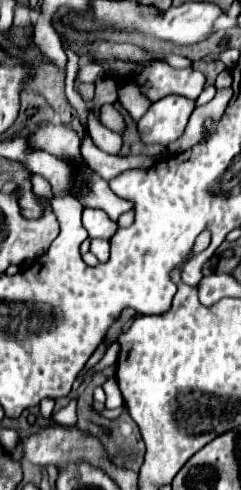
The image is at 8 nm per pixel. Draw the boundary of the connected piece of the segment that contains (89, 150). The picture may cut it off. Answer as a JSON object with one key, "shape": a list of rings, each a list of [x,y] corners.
{"shape":[[[85,134],[85,140],[81,144],[81,156],[83,156],[85,164],[105,180],[111,180],[111,178],[119,176],[121,172],[125,172],[129,168],[135,168],[135,164],[137,164],[137,168],[143,168],[143,166],[151,166],[155,162],[155,158],[151,158],[151,156],[115,156],[115,154],[107,154],[107,152],[99,150],[87,134]]]}

